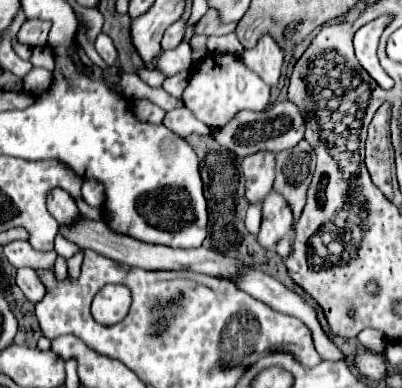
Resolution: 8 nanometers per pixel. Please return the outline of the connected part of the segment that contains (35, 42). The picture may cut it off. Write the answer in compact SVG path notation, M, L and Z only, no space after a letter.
M28 18L18 32L18 42L30 46L46 46L51 25L51 22Z

